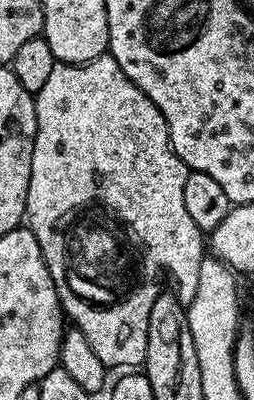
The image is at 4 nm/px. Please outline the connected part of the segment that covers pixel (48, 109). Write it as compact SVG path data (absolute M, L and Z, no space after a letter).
M109 53L87 63L55 62L44 89L34 95L34 104L38 128L32 149L32 177L28 181L25 222L36 241L40 241L40 249L46 258L48 273L56 285L65 318L69 322L71 319L76 330L88 337L88 345L92 345L96 357L100 357L107 369L141 368L146 361L146 330L154 304L150 300L150 291L138 291L132 303L118 307L118 311L90 311L86 303L78 303L78 299L66 291L66 279L62 279L62 255L58 255L58 235L54 235L54 223L58 223L58 219L62 219L70 207L78 207L78 203L90 203L90 199L110 203L110 207L114 207L114 211L118 211L118 215L122 215L122 219L126 219L126 223L130 223L130 227L142 235L142 243L150 247L150 260L165 269L169 282L174 282L173 290L177 298L188 305L192 297L196 297L196 285L200 281L204 233L196 221L192 221L184 206L184 181L188 174L186 163L170 145L170 130L160 109L126 76L124 69L120 69L114 56Z

